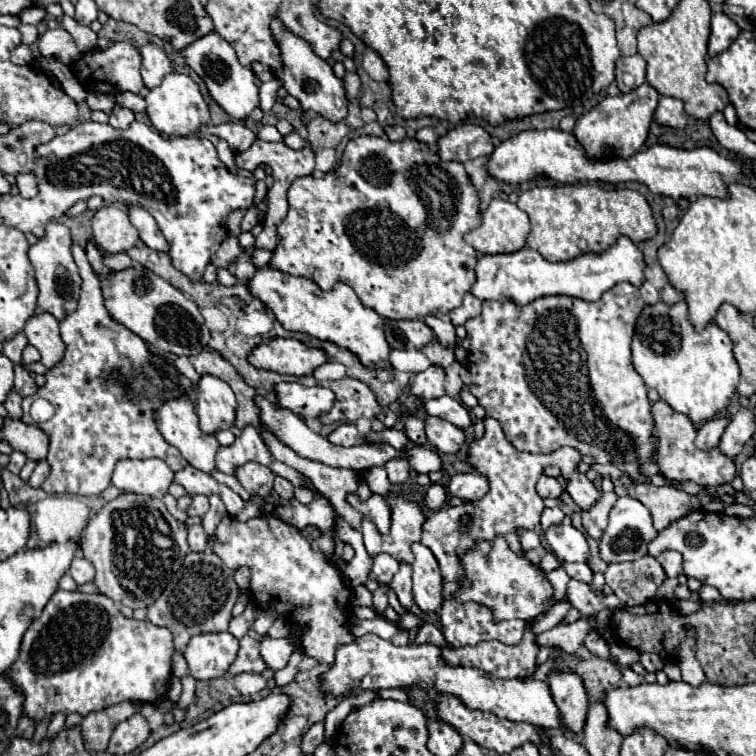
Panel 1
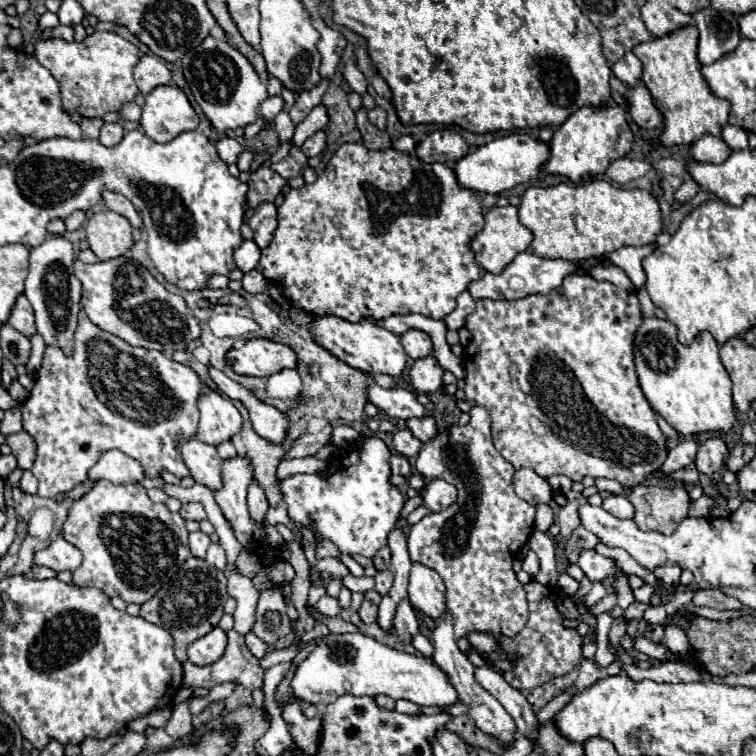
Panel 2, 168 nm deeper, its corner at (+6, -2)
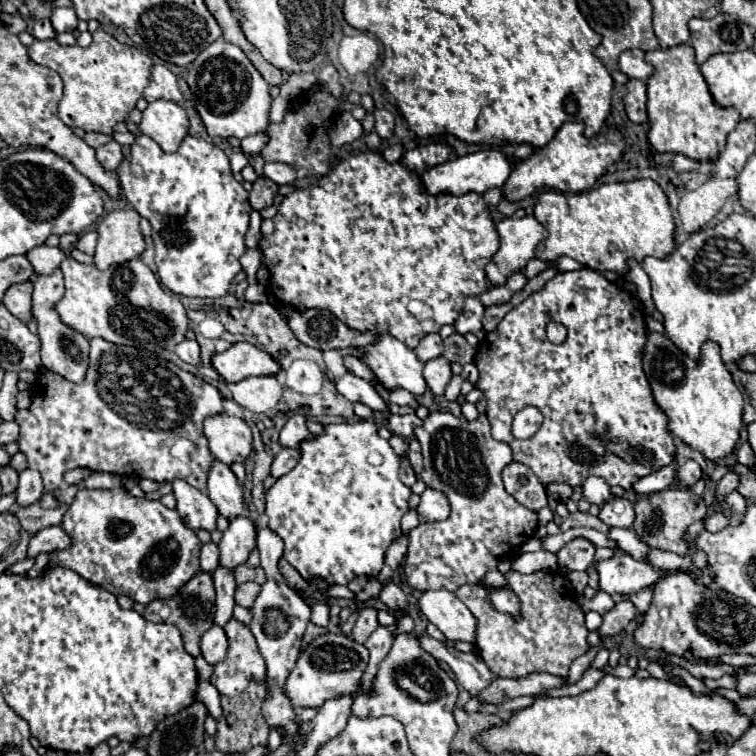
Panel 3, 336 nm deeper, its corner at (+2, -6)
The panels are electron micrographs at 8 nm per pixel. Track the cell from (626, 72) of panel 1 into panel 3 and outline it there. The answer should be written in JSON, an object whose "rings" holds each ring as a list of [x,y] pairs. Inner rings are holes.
{"rings":[[[641,50],[623,52],[619,58],[619,70],[625,72],[629,78],[647,80],[653,74],[653,66],[647,64],[643,58],[645,58],[645,52],[641,52]]]}

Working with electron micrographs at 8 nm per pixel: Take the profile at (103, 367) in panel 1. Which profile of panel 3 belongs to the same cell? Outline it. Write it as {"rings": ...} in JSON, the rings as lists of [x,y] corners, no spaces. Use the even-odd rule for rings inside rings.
{"rings":[[[101,338],[91,340],[89,360],[91,362],[83,384],[67,382],[49,370],[43,374],[39,372],[33,404],[15,414],[15,422],[19,424],[17,446],[27,456],[29,468],[43,476],[45,490],[57,490],[63,484],[67,470],[89,468],[93,472],[113,472],[117,476],[151,478],[157,482],[173,482],[175,478],[181,478],[205,492],[213,456],[203,434],[203,422],[209,416],[225,412],[219,390],[157,354],[149,356],[145,350],[109,344]]]}

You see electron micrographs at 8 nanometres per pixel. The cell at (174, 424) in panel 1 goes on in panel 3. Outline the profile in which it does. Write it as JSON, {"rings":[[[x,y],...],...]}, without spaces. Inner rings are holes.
{"rings":[[[213,460],[211,472],[207,476],[207,496],[217,506],[219,514],[227,520],[247,514],[247,504],[239,480],[231,472],[231,468],[227,464],[221,464],[219,460]]]}

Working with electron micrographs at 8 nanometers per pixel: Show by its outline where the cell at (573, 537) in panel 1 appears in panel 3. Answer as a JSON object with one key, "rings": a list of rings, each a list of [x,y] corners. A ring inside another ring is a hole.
{"rings":[[[615,554],[613,558],[599,562],[595,568],[599,572],[601,590],[607,594],[629,596],[643,588],[655,588],[663,580],[659,570],[623,554]]]}

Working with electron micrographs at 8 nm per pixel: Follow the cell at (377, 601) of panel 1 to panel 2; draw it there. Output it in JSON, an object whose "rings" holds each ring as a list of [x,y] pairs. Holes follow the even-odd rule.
{"rings":[[[363,600],[361,608],[359,608],[359,616],[363,622],[375,622],[377,620],[377,604],[369,602],[369,600]]]}

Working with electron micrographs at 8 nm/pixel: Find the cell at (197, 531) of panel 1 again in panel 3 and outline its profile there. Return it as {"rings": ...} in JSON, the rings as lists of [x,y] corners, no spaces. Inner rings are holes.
{"rings":[[[213,542],[203,544],[203,546],[201,546],[199,562],[201,562],[201,570],[203,570],[203,572],[213,574],[213,570],[219,566],[219,548],[217,548]]]}

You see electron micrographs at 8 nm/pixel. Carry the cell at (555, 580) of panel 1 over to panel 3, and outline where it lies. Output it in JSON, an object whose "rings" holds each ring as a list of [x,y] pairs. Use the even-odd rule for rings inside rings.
{"rings":[[[489,570],[489,572],[483,576],[481,584],[483,584],[483,586],[501,586],[501,584],[505,584],[505,576],[503,576],[501,572],[497,572],[497,570]]]}

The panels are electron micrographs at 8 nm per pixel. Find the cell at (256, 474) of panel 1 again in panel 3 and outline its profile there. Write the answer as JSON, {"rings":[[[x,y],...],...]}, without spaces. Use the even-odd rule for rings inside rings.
{"rings":[[[261,528],[257,532],[257,550],[261,554],[261,568],[265,572],[265,584],[261,586],[261,592],[255,600],[251,632],[259,644],[263,660],[267,664],[265,698],[263,698],[261,712],[265,716],[265,722],[269,724],[269,728],[279,730],[283,734],[283,740],[291,740],[291,750],[297,752],[297,748],[301,748],[301,744],[305,744],[305,736],[301,732],[295,708],[291,706],[289,698],[285,696],[285,680],[287,680],[289,672],[295,668],[297,656],[301,652],[301,638],[303,638],[305,626],[309,622],[311,608],[303,602],[303,598],[295,590],[291,590],[285,584],[285,578],[277,570],[277,560],[283,554],[281,538],[275,532],[271,532],[269,528]]]}

